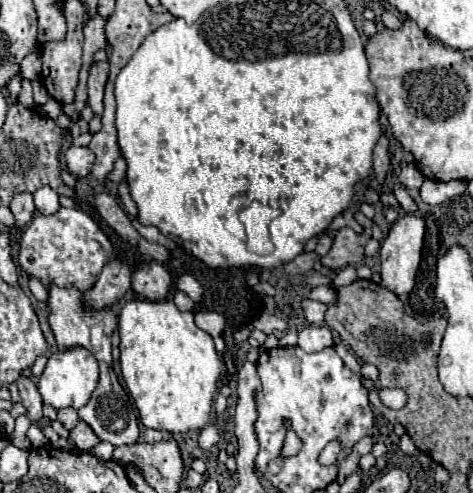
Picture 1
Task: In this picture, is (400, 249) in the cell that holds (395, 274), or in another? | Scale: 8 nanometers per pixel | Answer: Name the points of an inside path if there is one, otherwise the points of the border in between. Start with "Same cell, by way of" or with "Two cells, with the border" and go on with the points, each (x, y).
Same cell, by way of (400, 272)

